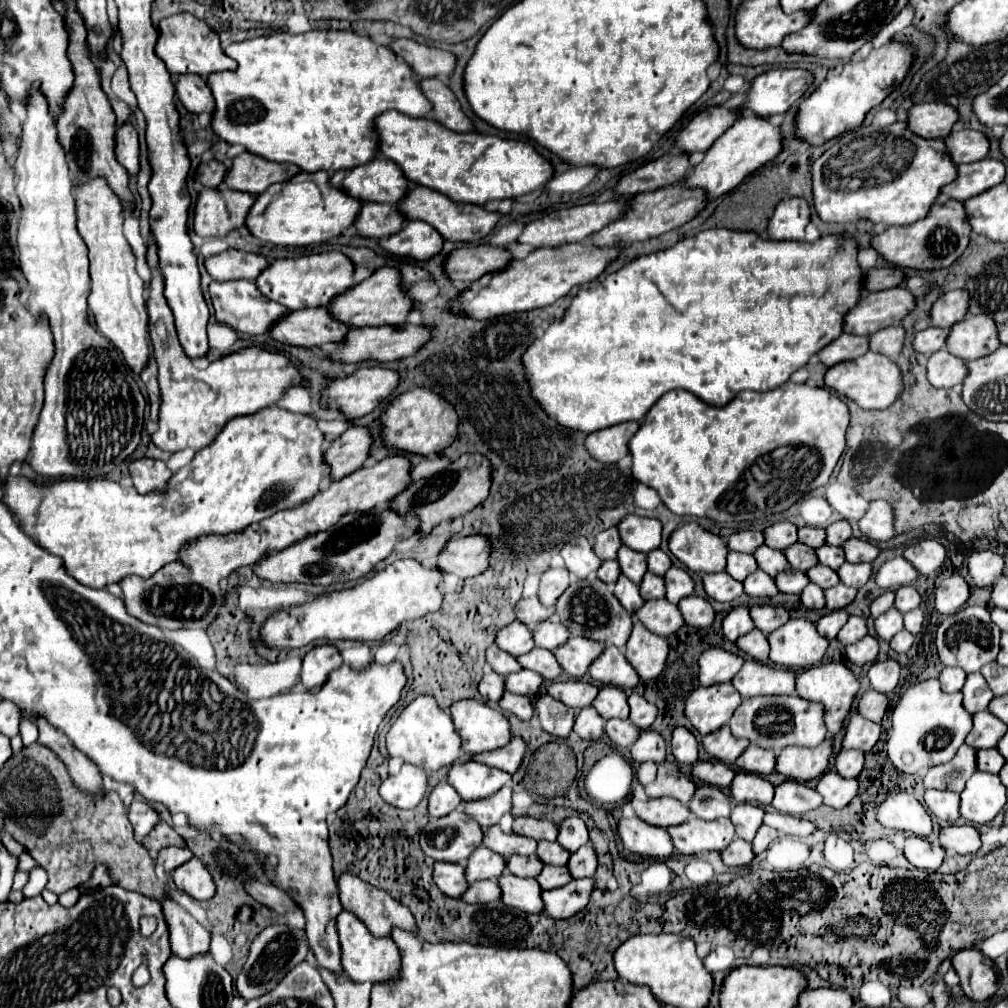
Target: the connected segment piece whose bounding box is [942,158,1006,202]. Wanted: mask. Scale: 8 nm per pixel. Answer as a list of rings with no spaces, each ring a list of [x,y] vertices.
[[[984,158],[972,164],[960,164],[958,166],[958,178],[944,186],[942,192],[964,202],[972,196],[978,196],[982,192],[986,192],[988,188],[1004,182],[1006,178],[1006,166],[1000,160],[992,160],[992,158]]]

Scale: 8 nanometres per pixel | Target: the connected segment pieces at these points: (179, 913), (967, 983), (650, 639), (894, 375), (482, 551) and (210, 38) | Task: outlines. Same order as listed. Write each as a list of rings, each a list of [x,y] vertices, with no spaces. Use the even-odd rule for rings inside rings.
[[[162,900],[162,908],[168,920],[174,956],[190,960],[192,956],[210,952],[210,932],[198,920],[194,920],[176,900]]]
[[[964,948],[952,956],[952,964],[960,976],[960,986],[970,1000],[984,1002],[998,990],[996,970],[984,960],[978,948]]]
[[[634,620],[632,634],[626,644],[626,658],[636,668],[642,680],[652,680],[660,676],[668,658],[668,640],[664,636],[656,636],[648,632],[640,620]]]
[[[868,352],[856,360],[840,362],[832,366],[826,372],[826,386],[836,390],[838,394],[854,400],[860,408],[888,408],[898,400],[898,396],[904,392],[904,382],[902,382],[902,372],[894,360],[888,356]]]
[[[474,534],[466,538],[456,538],[450,540],[442,550],[438,568],[446,574],[470,578],[482,574],[488,568],[490,554],[492,554],[492,544],[488,544],[486,536]]]
[[[192,14],[168,16],[160,22],[158,30],[160,30],[160,38],[156,44],[156,54],[164,60],[166,68],[172,74],[198,74],[202,78],[208,78],[214,72],[238,68],[238,64],[222,50],[218,34],[204,20],[198,20]]]

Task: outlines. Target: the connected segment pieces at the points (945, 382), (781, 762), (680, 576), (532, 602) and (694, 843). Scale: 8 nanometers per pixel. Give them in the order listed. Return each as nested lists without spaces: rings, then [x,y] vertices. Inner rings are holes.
[[[948,350],[934,352],[928,360],[928,380],[936,388],[952,388],[954,384],[962,384],[964,376],[968,376],[966,362],[958,356],[952,356]]]
[[[826,736],[826,740],[816,748],[784,748],[778,754],[776,770],[800,782],[808,782],[812,778],[822,776],[832,756],[832,740],[834,736]]]
[[[672,566],[664,574],[664,580],[666,580],[666,598],[672,604],[678,604],[678,600],[694,594],[694,580],[692,580],[692,576],[688,574],[686,568]]]
[[[530,596],[530,598],[522,598],[516,604],[516,618],[520,622],[524,622],[526,626],[534,626],[542,620],[548,620],[550,616],[554,616],[554,608],[544,608],[538,600],[538,596]]]
[[[694,816],[684,824],[670,826],[668,832],[676,850],[680,850],[684,856],[698,854],[702,850],[722,852],[734,840],[734,826],[730,818],[706,822]]]

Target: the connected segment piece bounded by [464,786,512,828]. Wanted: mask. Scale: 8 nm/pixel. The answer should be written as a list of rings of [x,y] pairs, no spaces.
[[[504,786],[500,792],[494,796],[488,796],[486,800],[476,800],[476,802],[466,802],[464,810],[480,824],[481,828],[488,828],[498,824],[502,814],[510,812],[512,804],[512,788]]]

